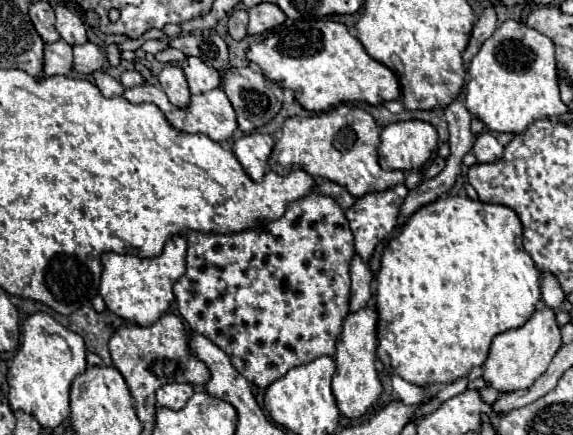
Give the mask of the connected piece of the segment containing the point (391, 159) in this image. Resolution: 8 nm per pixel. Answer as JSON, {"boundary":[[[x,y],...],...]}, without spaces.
{"boundary":[[[422,120],[388,124],[380,134],[378,162],[384,170],[420,170],[438,146],[436,128]]]}

